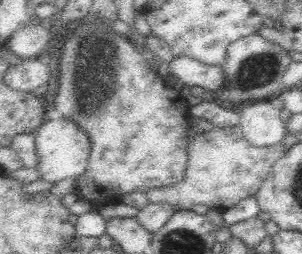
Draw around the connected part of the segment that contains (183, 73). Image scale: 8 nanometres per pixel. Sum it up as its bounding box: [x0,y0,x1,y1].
[169,55,224,93]

